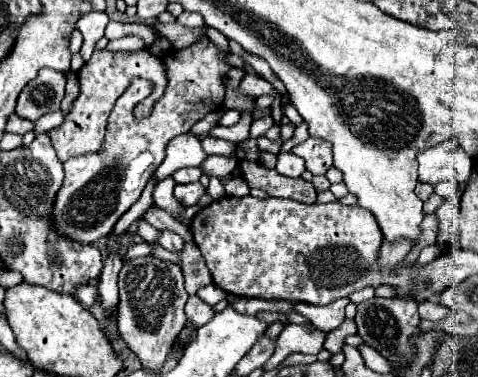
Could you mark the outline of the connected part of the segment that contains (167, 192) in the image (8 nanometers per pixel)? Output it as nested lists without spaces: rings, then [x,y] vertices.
[[[165,178],[163,182],[159,182],[155,188],[153,188],[153,202],[167,210],[171,216],[175,218],[181,218],[183,224],[189,224],[189,220],[195,216],[195,212],[199,208],[183,208],[175,196],[173,196],[173,188],[175,188],[175,180],[173,178]]]

